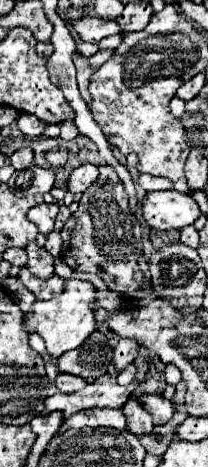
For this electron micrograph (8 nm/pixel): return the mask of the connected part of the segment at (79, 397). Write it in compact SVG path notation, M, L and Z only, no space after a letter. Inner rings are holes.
M100 376L90 382L84 390L72 394L54 394L44 398L44 412L62 412L64 418L70 418L76 412L92 408L122 408L124 402L134 394L136 382L122 388L116 378Z

